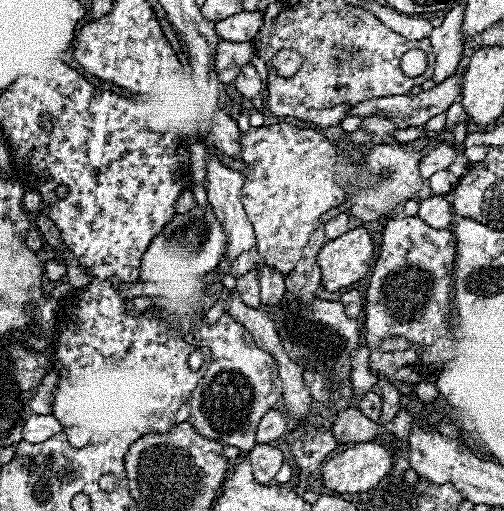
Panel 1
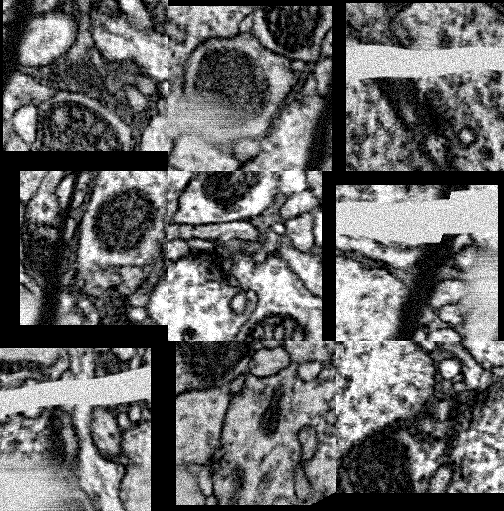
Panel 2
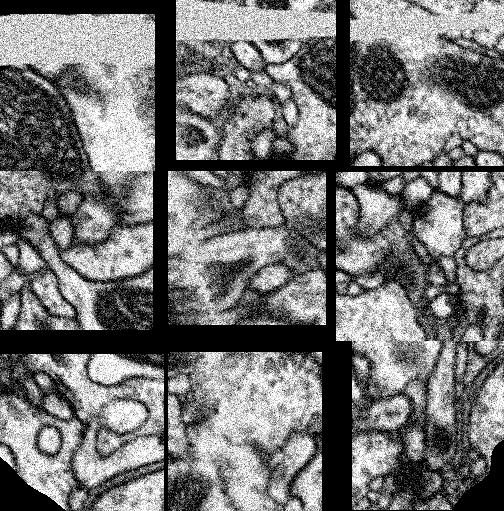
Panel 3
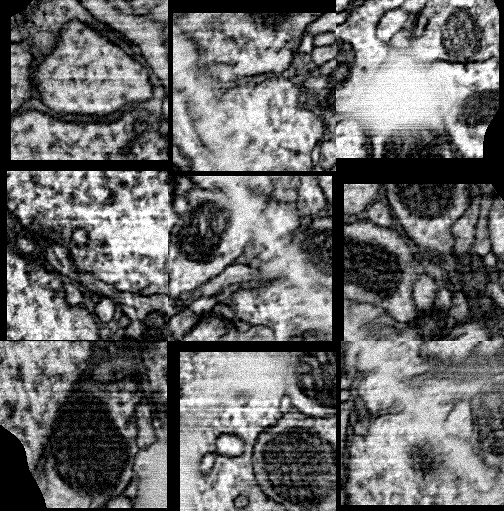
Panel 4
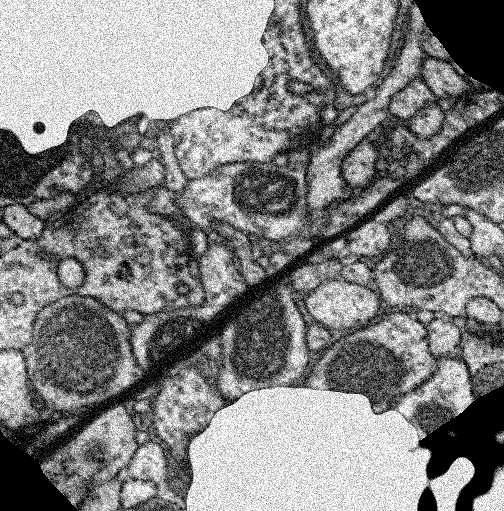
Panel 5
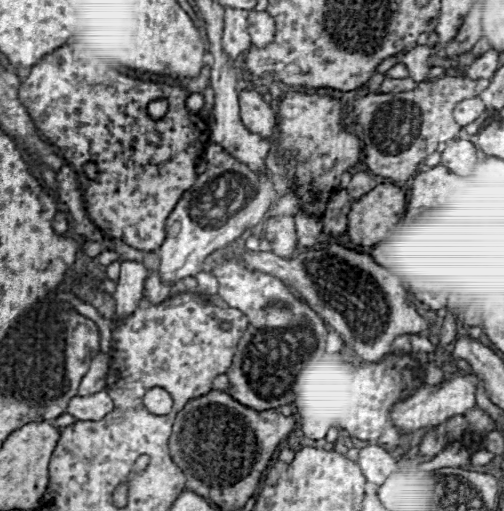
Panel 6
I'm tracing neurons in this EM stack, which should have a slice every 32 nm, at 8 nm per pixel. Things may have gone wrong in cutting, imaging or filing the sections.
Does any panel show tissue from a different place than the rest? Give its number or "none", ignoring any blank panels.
3

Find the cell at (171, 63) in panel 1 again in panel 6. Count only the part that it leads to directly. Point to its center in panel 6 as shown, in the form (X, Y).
(145, 29)

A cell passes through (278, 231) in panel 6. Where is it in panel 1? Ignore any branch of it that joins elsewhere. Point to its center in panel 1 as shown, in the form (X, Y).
(248, 290)

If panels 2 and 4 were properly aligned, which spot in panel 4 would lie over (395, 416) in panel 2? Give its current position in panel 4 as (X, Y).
(75, 379)

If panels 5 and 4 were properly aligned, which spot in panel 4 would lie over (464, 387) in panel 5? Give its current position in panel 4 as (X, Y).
(456, 69)

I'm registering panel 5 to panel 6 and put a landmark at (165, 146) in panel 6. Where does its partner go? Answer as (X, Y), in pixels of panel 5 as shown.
(273, 116)

